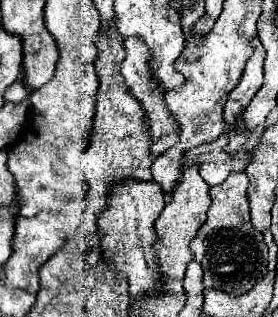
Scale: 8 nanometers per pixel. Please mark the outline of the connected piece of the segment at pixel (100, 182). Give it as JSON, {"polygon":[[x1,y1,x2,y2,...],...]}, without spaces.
{"polygon":[[115,19,109,25,109,31,99,31,95,45,99,49,99,55,95,59,97,77,101,81,97,89,97,113,93,121,93,133,91,143,87,151,81,155,83,173,87,177,87,183,91,181,91,187,87,189,83,205,87,205,87,213,83,213,81,223,87,227,87,239,91,251,87,253,87,263,95,265,101,257,99,251,99,235,97,235,97,215,107,209,107,195,111,187,113,177,139,177,147,179,151,177,151,163,153,157,149,157,149,139,147,139,147,127,143,127,143,107,139,107,139,101,123,87,123,75,119,75,119,63,123,63,123,35,117,33]]}

